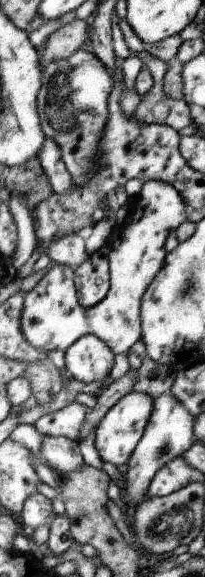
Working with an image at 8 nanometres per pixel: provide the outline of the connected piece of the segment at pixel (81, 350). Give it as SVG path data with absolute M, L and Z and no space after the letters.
M95 334L83 336L65 351L65 368L79 382L103 382L115 362L114 350Z

